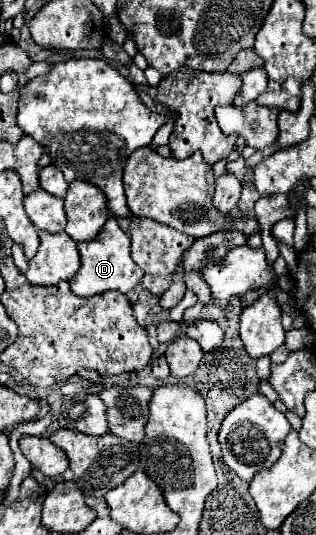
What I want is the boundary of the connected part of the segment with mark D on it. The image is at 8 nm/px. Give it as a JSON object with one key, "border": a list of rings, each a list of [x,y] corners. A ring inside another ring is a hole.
{"border":[[[109,218],[105,222],[105,226],[97,234],[97,238],[93,238],[89,242],[79,242],[77,248],[81,252],[81,268],[69,280],[71,292],[85,298],[85,296],[101,294],[105,290],[119,290],[123,294],[133,290],[141,282],[141,278],[143,278],[143,270],[131,260],[129,244],[131,244],[129,236],[119,228],[115,218]]]}

